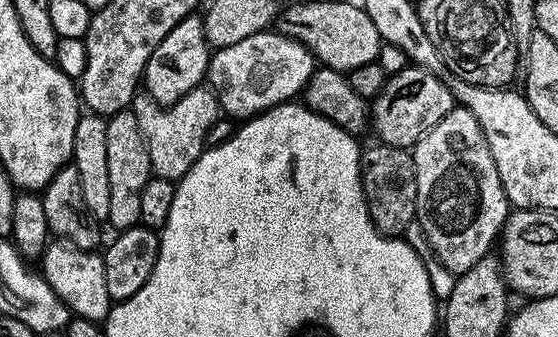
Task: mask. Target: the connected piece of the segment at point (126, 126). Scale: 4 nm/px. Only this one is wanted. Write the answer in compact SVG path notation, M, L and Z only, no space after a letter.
M132 110L117 112L115 116L107 119L106 125L108 126L108 178L112 185L108 224L109 227L114 227L114 230L132 228L140 221L140 197L152 175L144 134L140 134L140 122L136 122L136 114Z

